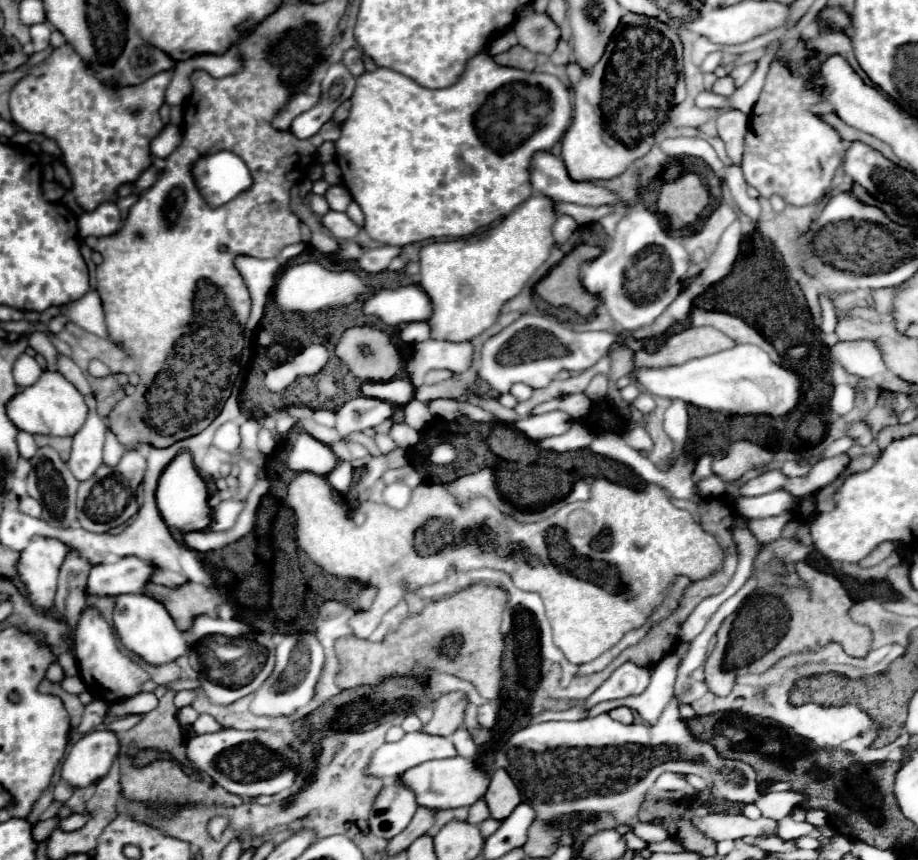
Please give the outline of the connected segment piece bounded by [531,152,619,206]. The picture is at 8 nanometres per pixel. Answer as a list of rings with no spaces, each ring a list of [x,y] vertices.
[[[537,152],[533,156],[531,184],[537,194],[547,196],[553,202],[573,202],[583,206],[591,206],[591,200],[605,200],[601,204],[619,202],[617,194],[613,194],[605,186],[569,178],[563,158],[553,156],[551,152]]]

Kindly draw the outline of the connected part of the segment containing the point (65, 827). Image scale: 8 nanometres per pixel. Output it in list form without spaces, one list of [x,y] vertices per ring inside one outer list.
[[[71,814],[71,816],[63,818],[63,820],[59,820],[59,828],[61,828],[63,832],[75,832],[75,830],[79,830],[87,820],[89,820],[89,814]]]

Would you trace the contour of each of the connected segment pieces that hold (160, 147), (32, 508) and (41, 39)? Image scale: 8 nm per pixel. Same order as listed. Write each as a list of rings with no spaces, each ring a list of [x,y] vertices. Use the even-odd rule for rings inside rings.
[[[167,124],[157,134],[157,138],[153,138],[153,142],[151,142],[151,154],[157,156],[157,158],[167,158],[181,144],[181,138],[183,138],[181,128],[175,126],[175,124]]]
[[[21,498],[19,510],[23,510],[25,514],[29,514],[33,518],[41,518],[41,504],[37,500],[33,500],[33,498]]]
[[[35,24],[31,26],[31,42],[35,46],[35,52],[41,52],[49,46],[49,36],[51,36],[51,26],[49,24]]]

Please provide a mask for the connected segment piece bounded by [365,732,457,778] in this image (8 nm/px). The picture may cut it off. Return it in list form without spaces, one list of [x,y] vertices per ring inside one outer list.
[[[425,732],[405,734],[399,742],[383,744],[375,750],[365,774],[377,778],[393,778],[403,770],[417,766],[433,758],[453,758],[457,756],[455,746],[449,738],[431,736]]]

